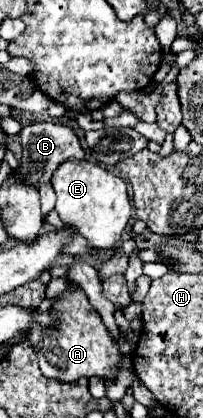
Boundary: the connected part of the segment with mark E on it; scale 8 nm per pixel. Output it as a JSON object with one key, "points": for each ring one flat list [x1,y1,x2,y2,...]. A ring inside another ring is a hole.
{"points":[[69,159,57,167,51,177,51,185,57,195,55,211,67,227,83,235,87,239,87,245,93,249,117,247,133,213,133,205,127,195,127,185,121,177,109,173,97,163]]}

